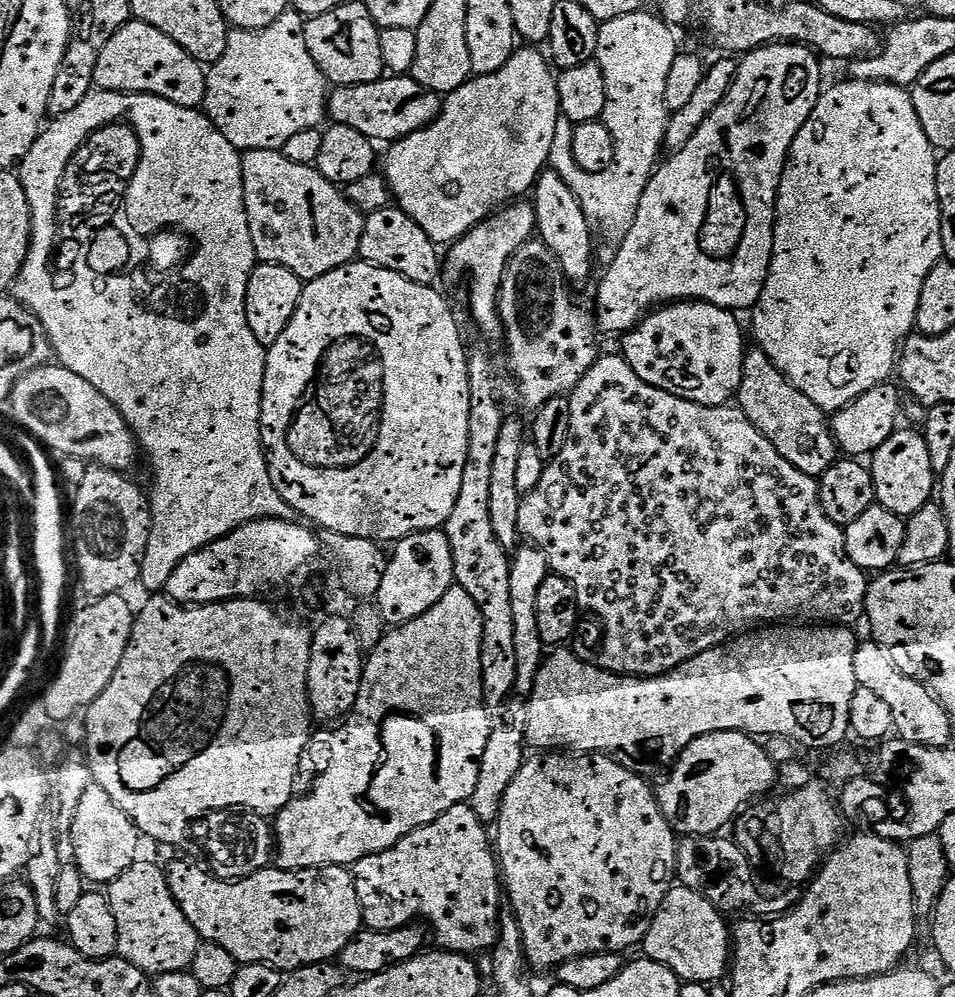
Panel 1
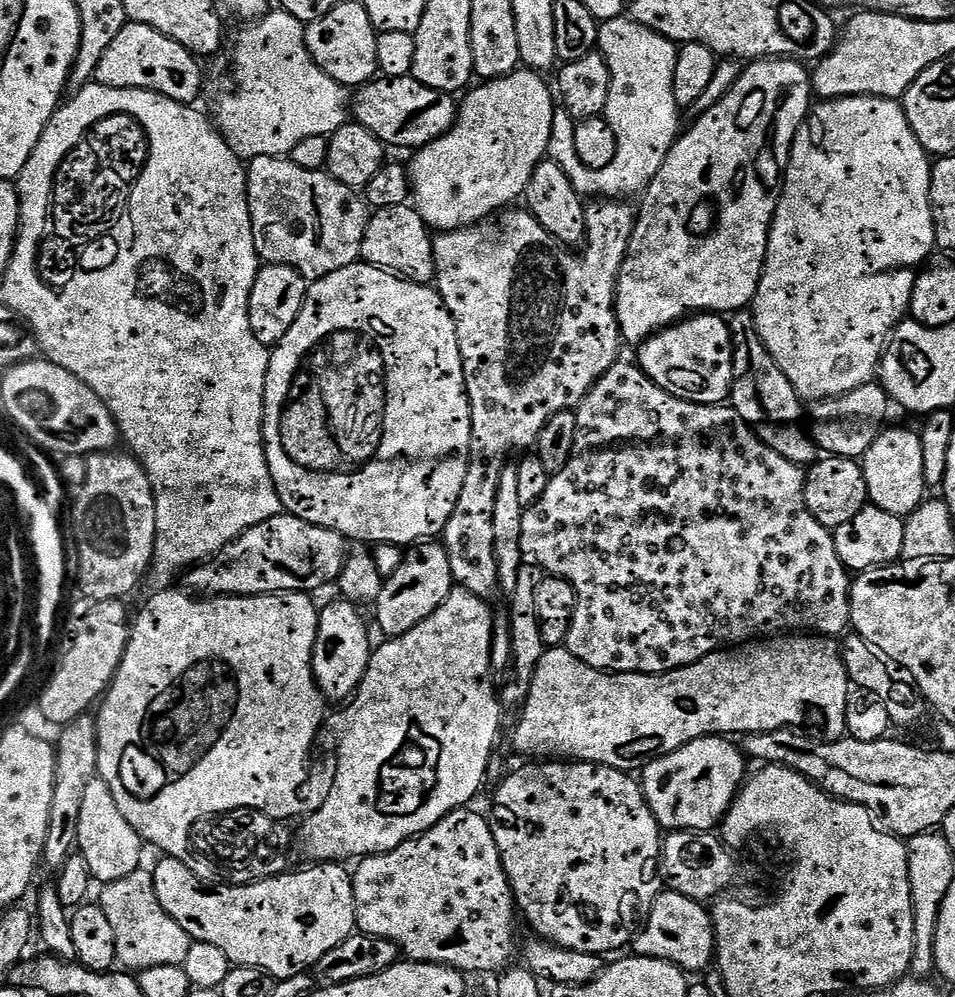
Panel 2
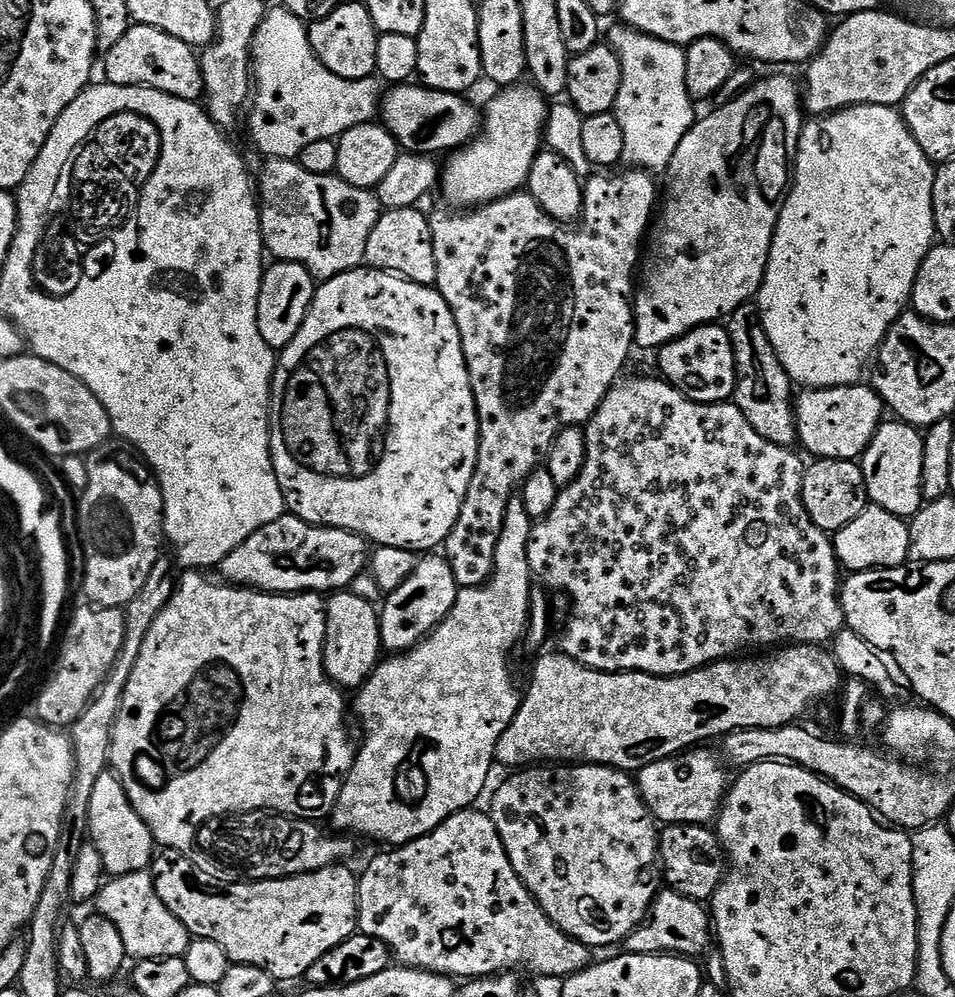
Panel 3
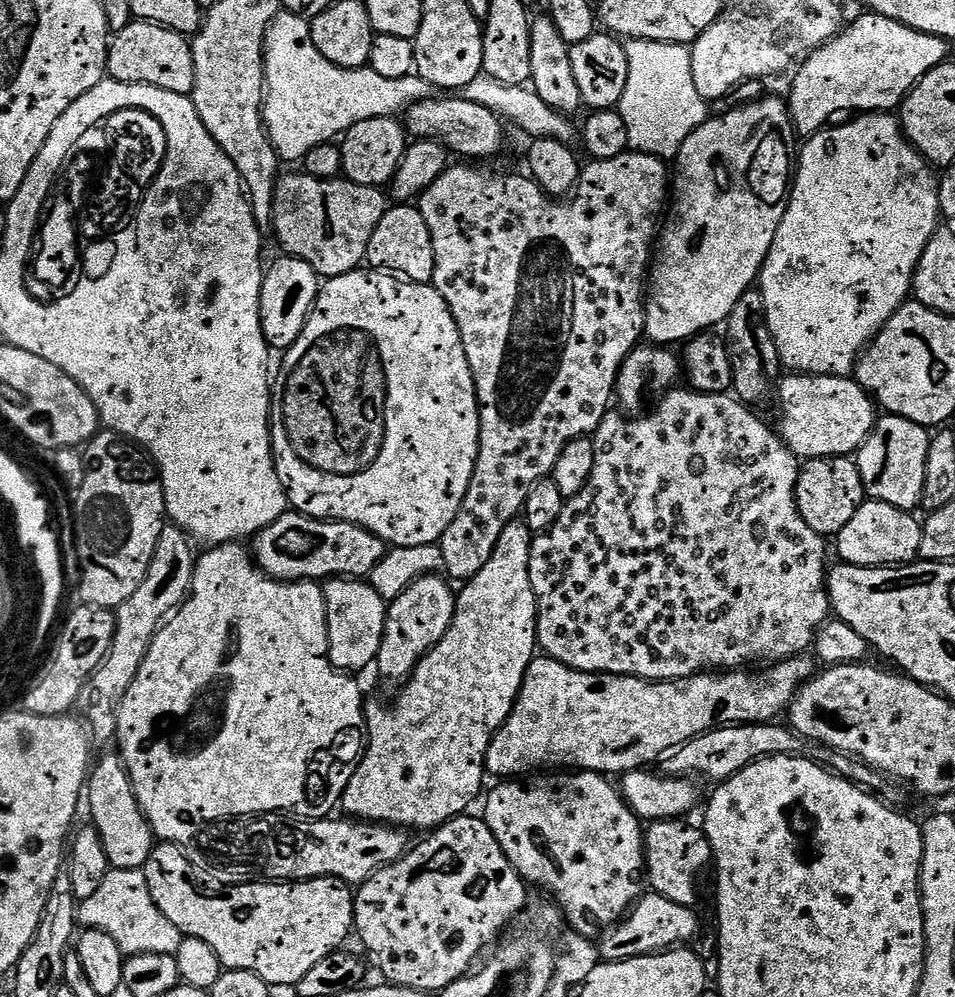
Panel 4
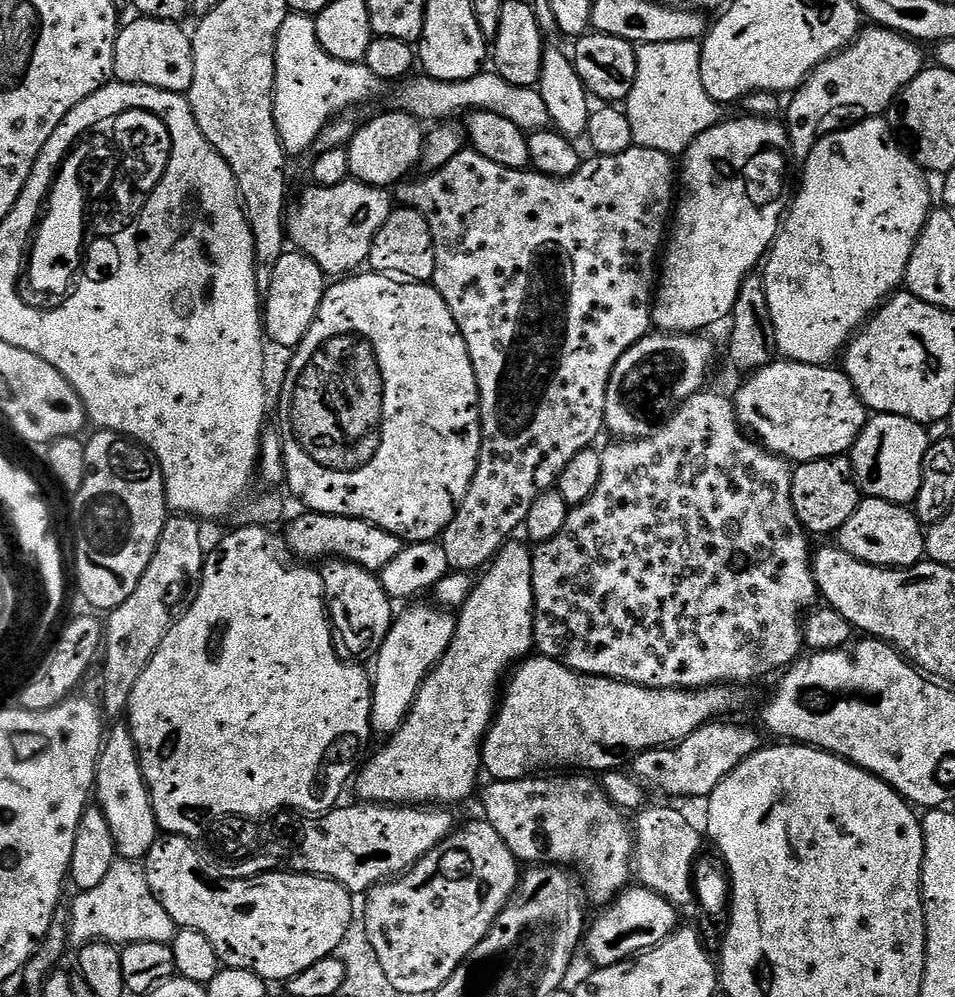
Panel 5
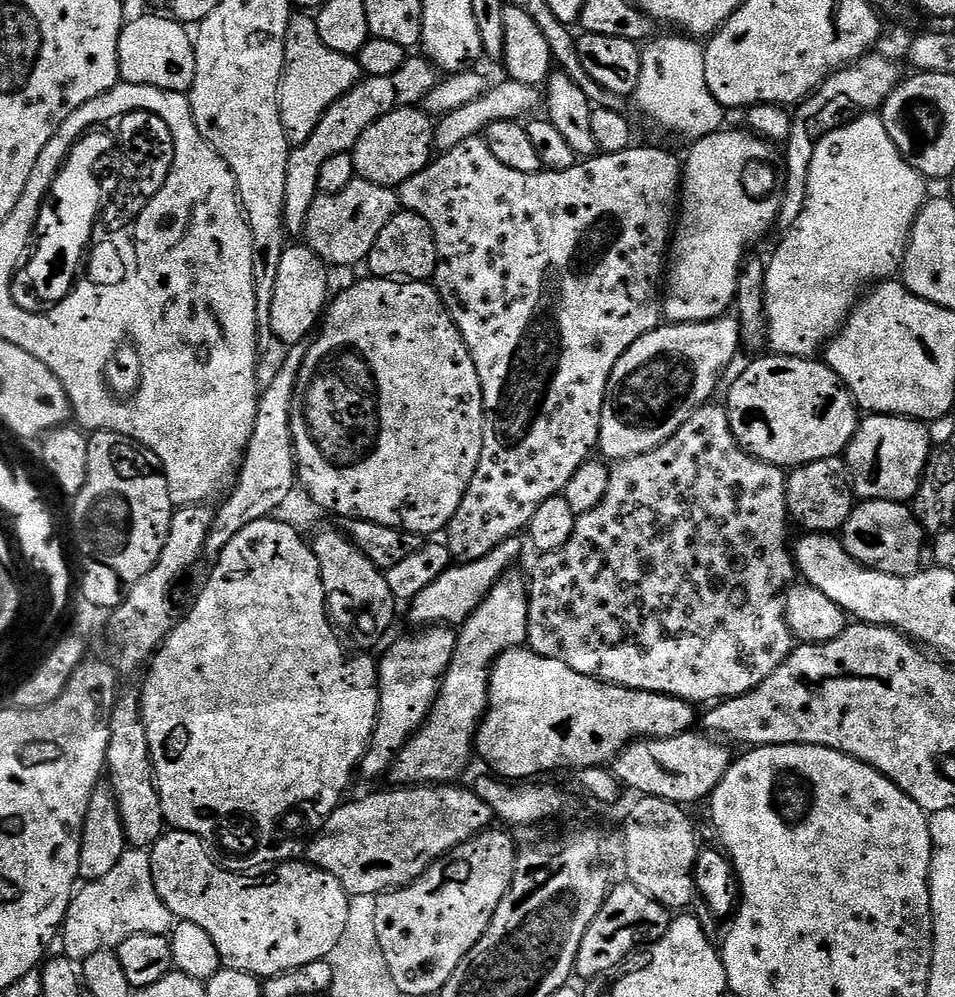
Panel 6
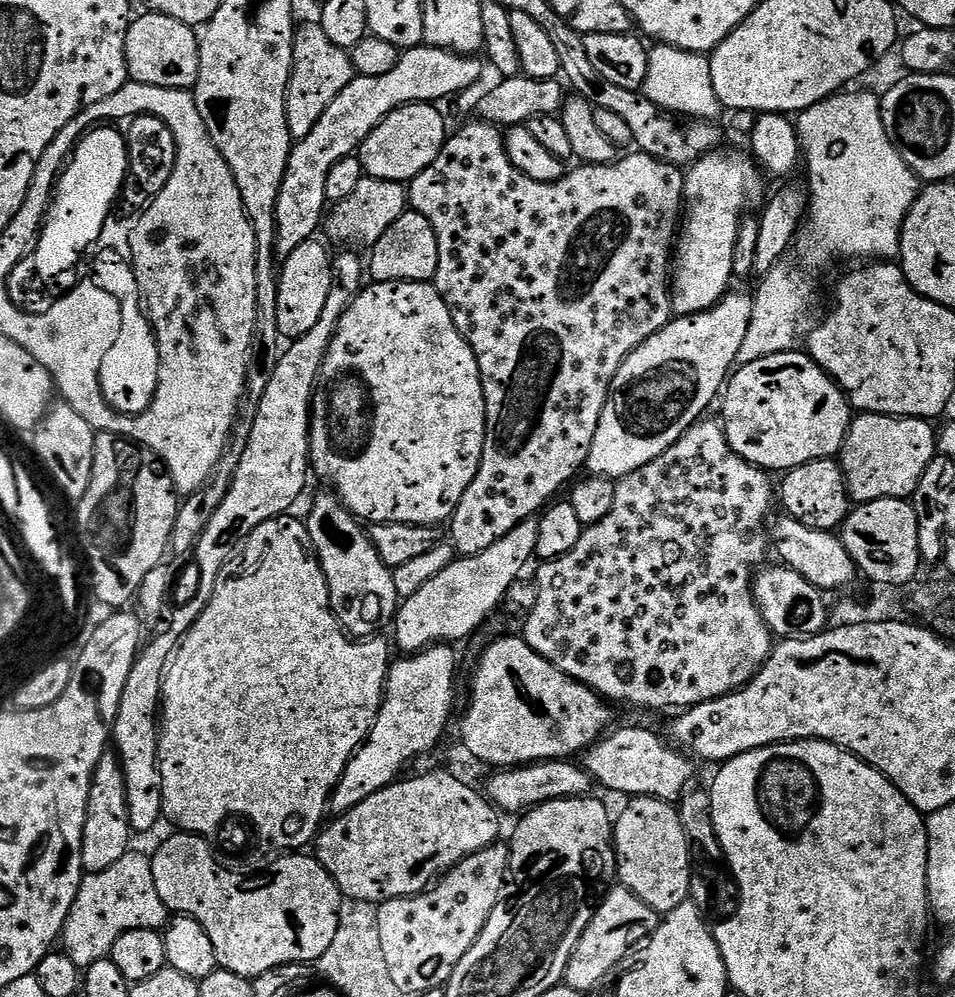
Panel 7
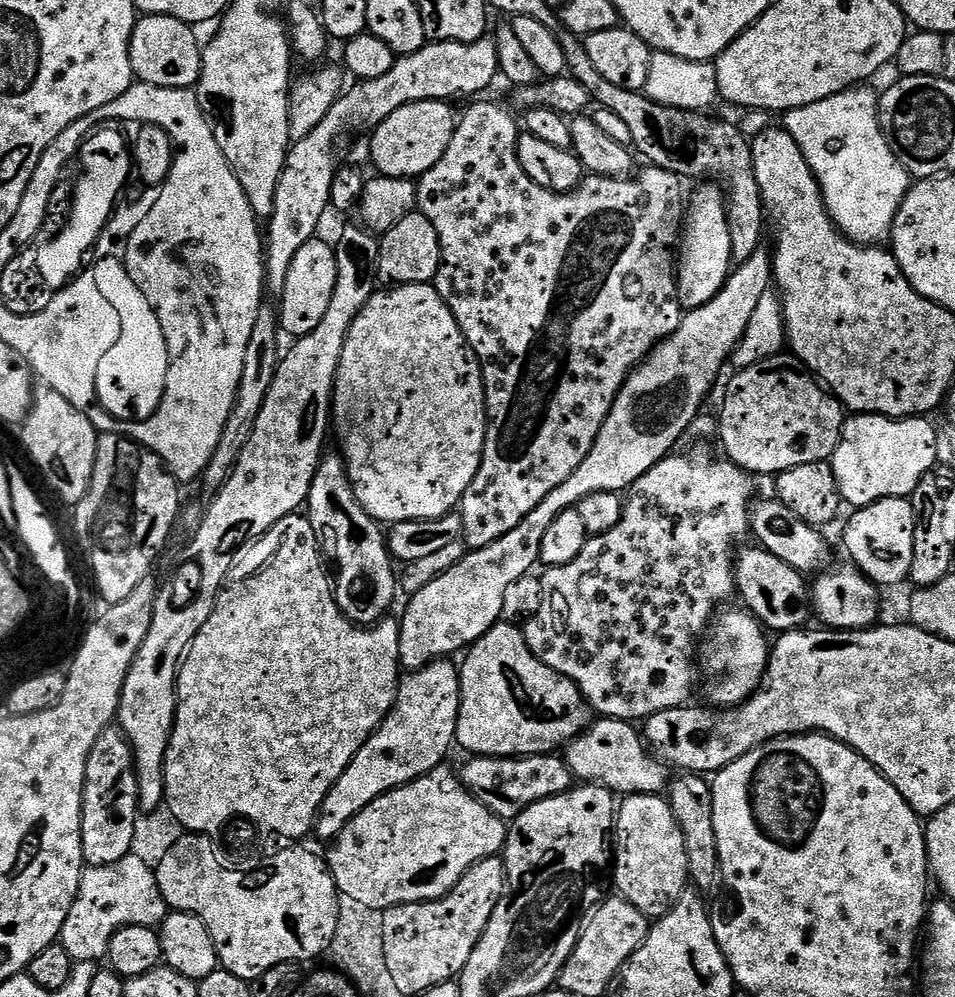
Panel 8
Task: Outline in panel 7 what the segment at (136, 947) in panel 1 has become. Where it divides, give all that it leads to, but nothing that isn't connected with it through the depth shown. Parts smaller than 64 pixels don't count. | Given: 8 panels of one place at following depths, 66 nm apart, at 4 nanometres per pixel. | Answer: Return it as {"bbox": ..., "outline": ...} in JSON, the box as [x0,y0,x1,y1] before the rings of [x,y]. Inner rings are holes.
{"bbox":[62,850,169,970],"outline":[[[129,850],[125,856],[118,858],[118,862],[114,862],[114,866],[106,866],[106,870],[101,872],[89,872],[81,880],[74,906],[70,906],[70,914],[64,923],[62,951],[70,958],[70,962],[83,970],[94,962],[105,959],[122,934],[130,930],[160,930],[167,925],[169,919],[168,907],[162,902],[162,898],[158,898],[158,888],[154,886],[151,859],[136,850]]]}

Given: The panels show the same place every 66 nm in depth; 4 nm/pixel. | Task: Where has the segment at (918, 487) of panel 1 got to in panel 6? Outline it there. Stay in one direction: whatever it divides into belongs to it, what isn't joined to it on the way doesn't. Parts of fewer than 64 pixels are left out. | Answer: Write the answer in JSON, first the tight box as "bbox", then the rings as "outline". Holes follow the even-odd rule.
{"bbox":[846,414,930,501],"outline":[[[868,414],[859,421],[854,438],[848,443],[846,459],[852,487],[861,501],[911,501],[920,485],[930,451],[928,432],[924,428],[927,427],[921,421],[906,416]]]}

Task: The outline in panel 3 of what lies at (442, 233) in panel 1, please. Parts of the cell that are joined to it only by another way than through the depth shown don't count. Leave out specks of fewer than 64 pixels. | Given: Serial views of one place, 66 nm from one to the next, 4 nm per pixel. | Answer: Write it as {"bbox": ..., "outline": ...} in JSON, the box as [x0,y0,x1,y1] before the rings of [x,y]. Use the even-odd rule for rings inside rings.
{"bbox":[438,86,550,210],"outline":[[[508,86],[500,92],[492,101],[488,104],[488,109],[483,109],[482,112],[482,131],[473,139],[472,143],[464,145],[462,148],[457,148],[447,157],[448,161],[442,164],[442,175],[439,179],[438,188],[439,191],[444,191],[444,196],[449,200],[451,207],[456,210],[467,210],[469,208],[475,208],[482,204],[488,204],[492,200],[497,200],[503,196],[509,196],[511,192],[521,191],[527,185],[528,175],[530,174],[530,166],[534,166],[534,158],[540,151],[542,151],[542,141],[546,136],[546,125],[548,123],[548,113],[550,111],[549,101],[546,99],[543,92],[535,86]]]}

